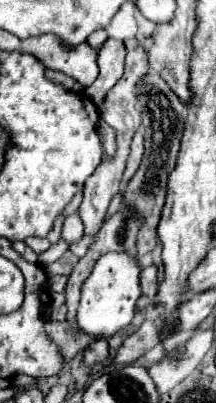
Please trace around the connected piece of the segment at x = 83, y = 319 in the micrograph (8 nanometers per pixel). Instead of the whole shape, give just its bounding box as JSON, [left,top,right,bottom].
[78,252,140,336]

